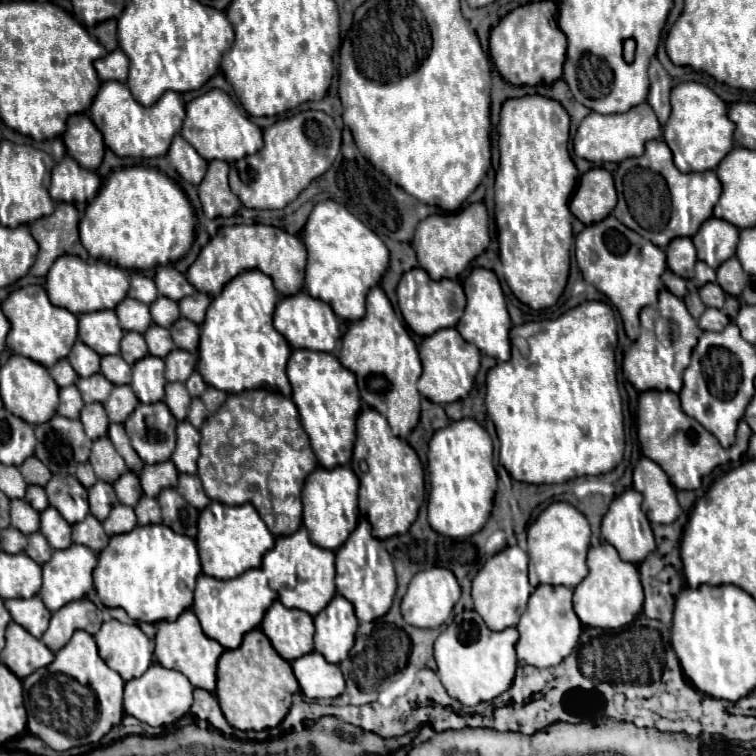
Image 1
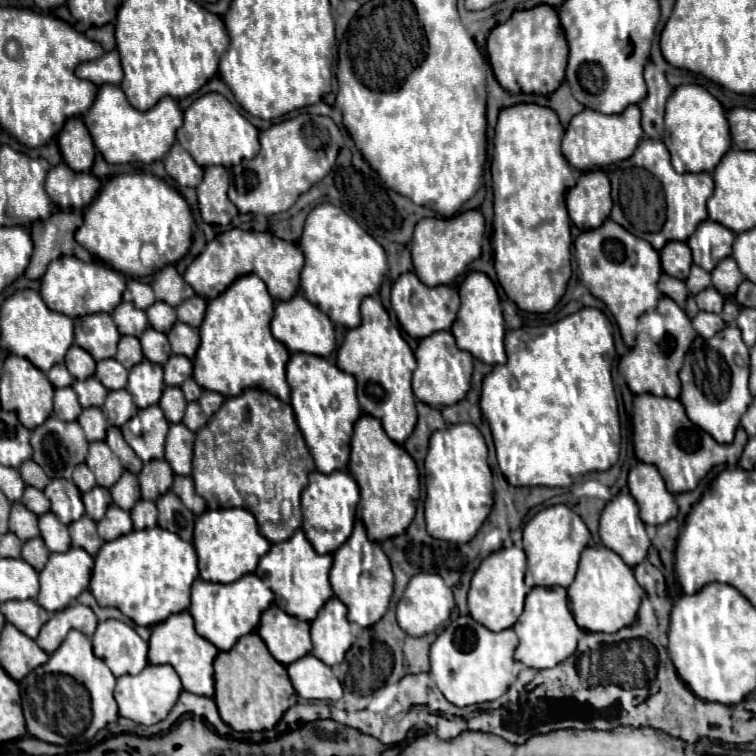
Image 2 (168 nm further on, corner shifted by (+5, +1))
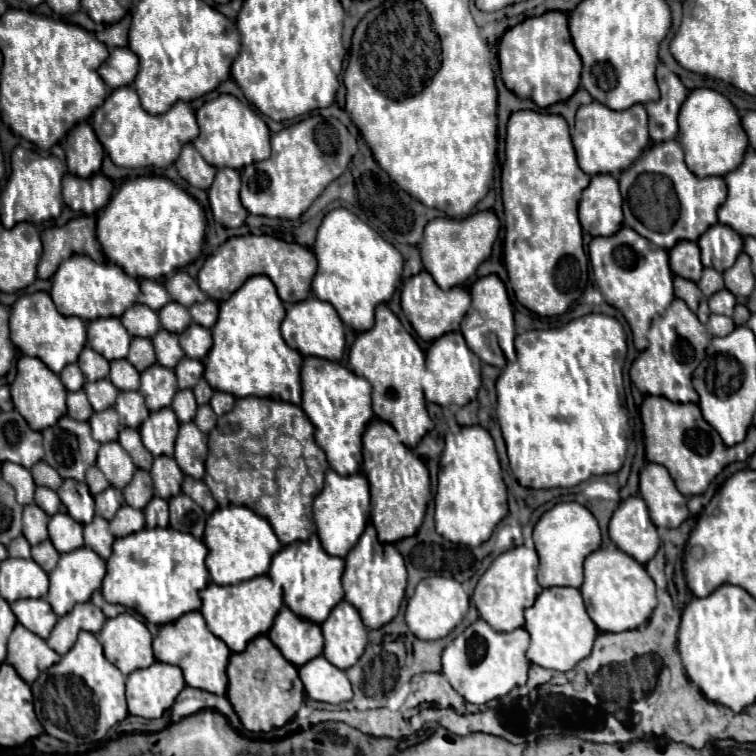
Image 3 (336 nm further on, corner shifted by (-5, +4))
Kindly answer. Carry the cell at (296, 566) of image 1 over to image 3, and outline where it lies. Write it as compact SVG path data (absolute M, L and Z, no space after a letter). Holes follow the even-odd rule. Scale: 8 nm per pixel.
M316 534L310 536L308 542L292 542L290 546L284 546L270 564L268 576L274 584L280 584L284 590L284 604L294 610L300 618L306 618L308 622L322 624L330 610L344 598L342 590L342 572L344 572L344 560L334 558L326 554L320 546L320 540Z

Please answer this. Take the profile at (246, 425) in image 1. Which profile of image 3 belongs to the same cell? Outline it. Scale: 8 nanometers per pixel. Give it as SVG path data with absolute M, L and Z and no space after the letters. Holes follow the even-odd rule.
M238 398L234 410L218 418L216 428L208 434L208 458L204 482L214 494L220 508L224 506L246 506L258 516L264 516L282 546L292 542L308 542L316 532L312 518L312 502L324 486L324 472L328 470L328 460L322 448L314 442L314 426L306 418L300 406L290 402L276 402L270 398Z

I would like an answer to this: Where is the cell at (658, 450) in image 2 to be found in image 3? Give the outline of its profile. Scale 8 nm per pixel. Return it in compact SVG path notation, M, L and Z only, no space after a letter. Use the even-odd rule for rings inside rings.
M646 396L640 408L644 438L646 438L646 458L650 462L662 464L680 494L696 496L704 494L708 484L732 462L736 462L734 448L726 446L720 434L702 418L698 404L676 404L666 398Z

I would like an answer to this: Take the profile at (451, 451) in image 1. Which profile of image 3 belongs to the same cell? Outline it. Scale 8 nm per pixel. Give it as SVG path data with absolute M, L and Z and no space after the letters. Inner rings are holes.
M466 426L458 434L446 434L446 448L440 458L434 522L436 532L462 546L476 548L492 536L494 526L508 514L506 484L492 436L480 426Z

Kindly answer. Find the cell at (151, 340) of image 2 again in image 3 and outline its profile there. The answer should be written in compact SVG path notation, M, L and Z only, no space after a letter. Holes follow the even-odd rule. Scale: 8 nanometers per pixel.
M158 330L158 334L152 338L156 356L158 356L158 364L166 366L166 368L174 368L182 358L184 358L184 350L180 348L178 336L170 334L168 330Z

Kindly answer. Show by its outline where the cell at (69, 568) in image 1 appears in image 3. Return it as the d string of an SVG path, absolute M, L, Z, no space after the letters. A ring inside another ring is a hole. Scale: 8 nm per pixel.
M86 546L84 548L78 548L74 552L62 554L58 566L50 572L50 590L48 590L46 600L50 602L52 610L58 616L64 616L76 604L90 600L90 596L100 588L104 574L106 574L106 562L102 558L98 558L98 554L94 554L94 550L90 550Z

